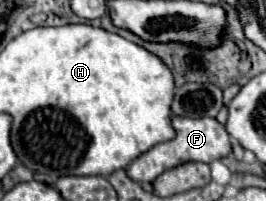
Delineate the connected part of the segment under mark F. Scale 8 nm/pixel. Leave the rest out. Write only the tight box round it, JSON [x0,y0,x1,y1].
[126,116,232,182]

